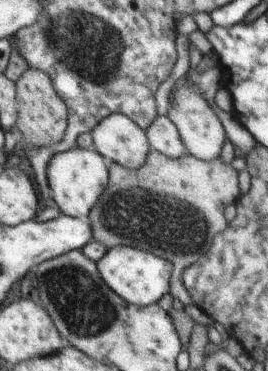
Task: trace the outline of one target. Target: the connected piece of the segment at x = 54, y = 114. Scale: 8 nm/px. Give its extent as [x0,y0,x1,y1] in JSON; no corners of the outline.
[16,70,68,148]

